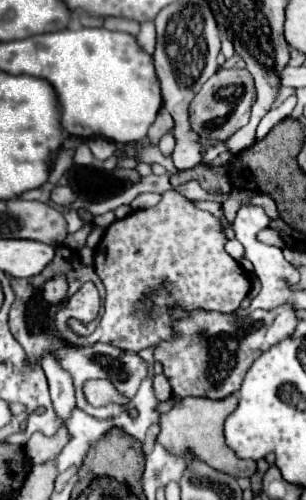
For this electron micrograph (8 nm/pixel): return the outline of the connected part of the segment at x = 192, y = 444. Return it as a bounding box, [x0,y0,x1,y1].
[157,394,257,478]

